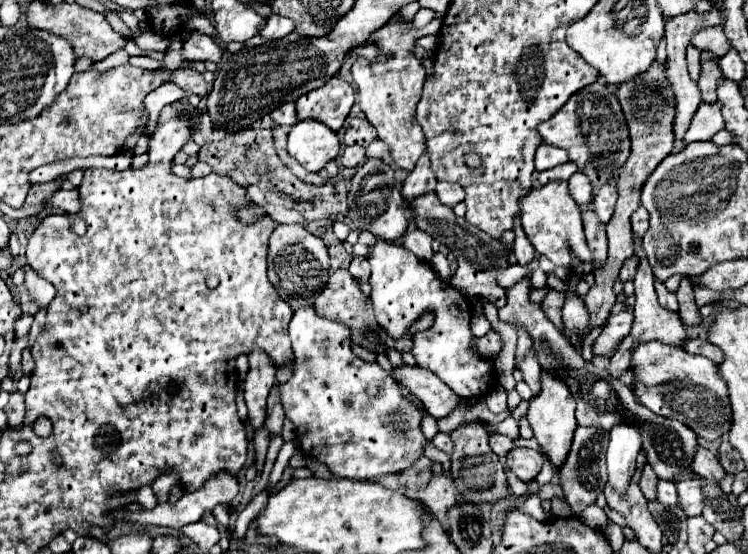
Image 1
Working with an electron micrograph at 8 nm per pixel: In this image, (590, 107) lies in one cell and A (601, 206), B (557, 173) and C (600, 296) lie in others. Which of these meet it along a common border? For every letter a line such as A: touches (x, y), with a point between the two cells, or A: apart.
A: touches (601, 187)
B: touches (575, 164)
C: touches (628, 130)

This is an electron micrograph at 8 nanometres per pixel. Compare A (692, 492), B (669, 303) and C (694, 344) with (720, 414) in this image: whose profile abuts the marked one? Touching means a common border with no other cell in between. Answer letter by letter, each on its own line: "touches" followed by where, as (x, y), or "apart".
A: apart
B: apart
C: touches (699, 354)

